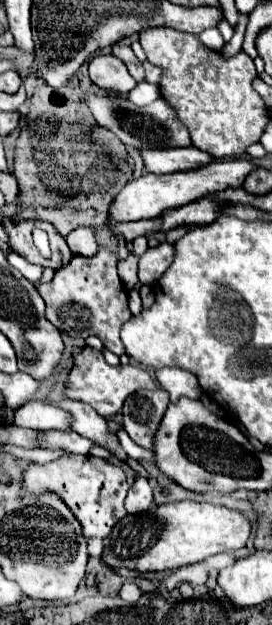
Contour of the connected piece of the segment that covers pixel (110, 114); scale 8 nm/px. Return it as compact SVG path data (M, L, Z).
M103 91L103 93L85 93L85 101L95 117L95 121L113 131L125 145L131 145L135 149L167 149L167 147L189 147L189 133L177 119L175 111L167 105L165 99L157 99L151 105L139 107L131 103L125 95L119 95L115 91Z

